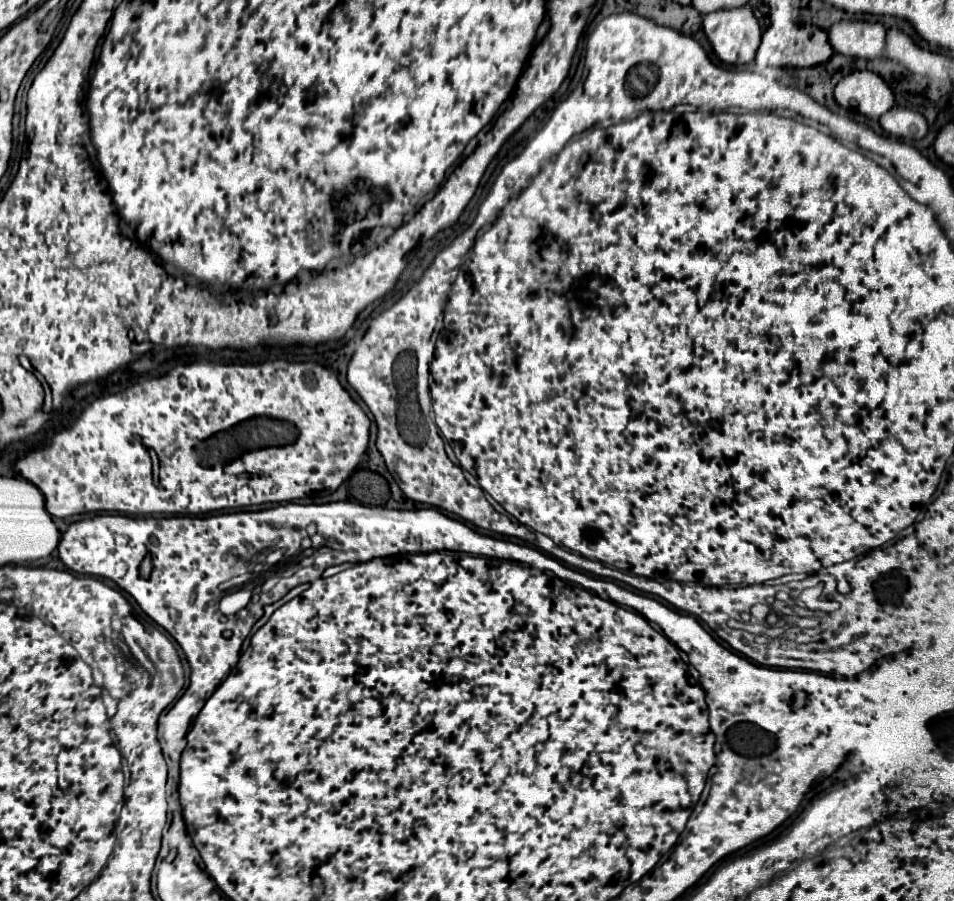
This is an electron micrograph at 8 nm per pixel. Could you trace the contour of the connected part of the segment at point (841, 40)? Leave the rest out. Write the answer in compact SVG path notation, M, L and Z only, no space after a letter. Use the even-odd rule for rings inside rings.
M836 22L828 30L830 44L834 52L874 60L884 56L886 46L886 28L880 22Z

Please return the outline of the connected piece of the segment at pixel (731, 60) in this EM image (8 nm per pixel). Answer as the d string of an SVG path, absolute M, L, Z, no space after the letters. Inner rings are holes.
M748 6L704 16L704 32L716 56L726 64L748 64L760 44L760 26Z

